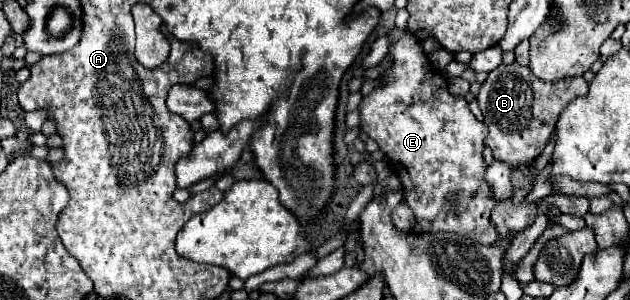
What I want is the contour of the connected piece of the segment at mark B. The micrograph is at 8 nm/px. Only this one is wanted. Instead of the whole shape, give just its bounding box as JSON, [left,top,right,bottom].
[477,63,589,167]

